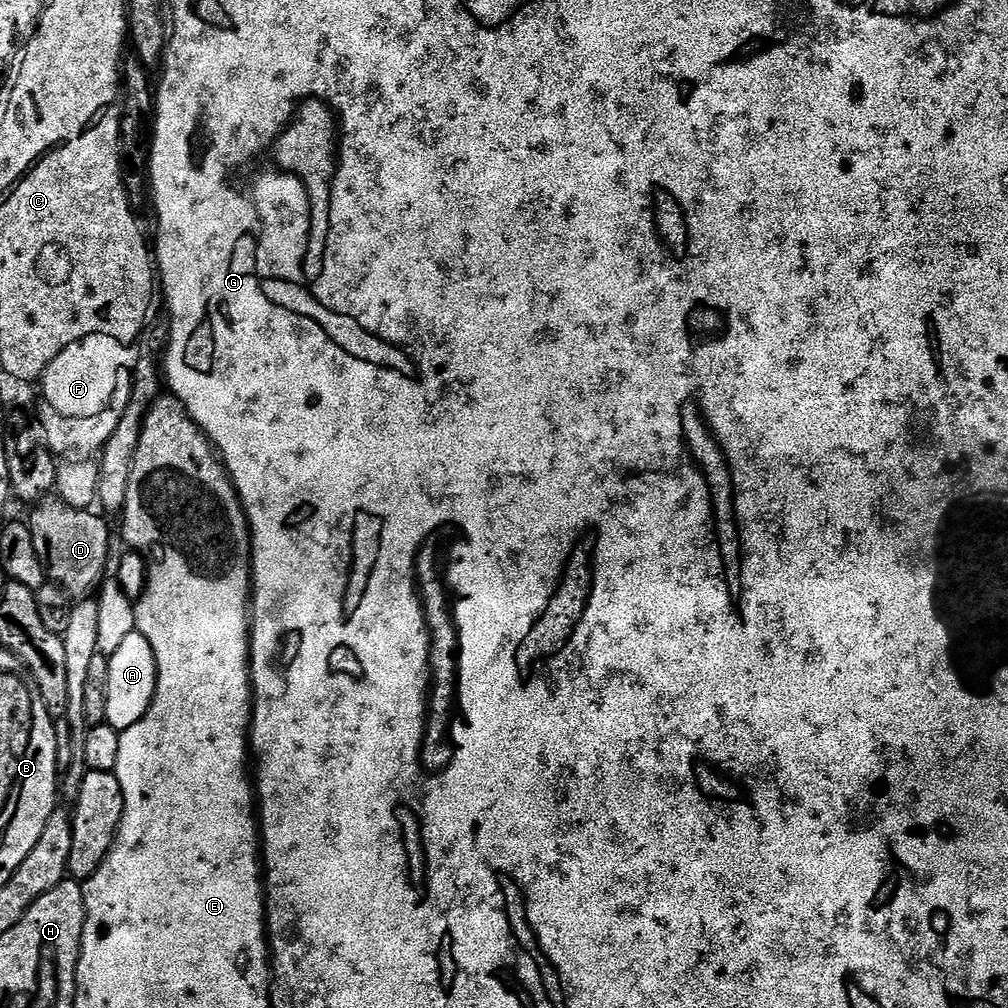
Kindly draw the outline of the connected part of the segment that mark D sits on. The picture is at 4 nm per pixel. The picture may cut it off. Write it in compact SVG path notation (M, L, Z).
M44 498L31 510L32 517L27 517L26 523L34 538L34 550L38 550L38 562L42 562L45 577L51 583L60 585L69 597L91 597L106 576L104 567L108 564L108 524L103 520L105 517L95 516L95 511L92 510L70 506L59 498Z

